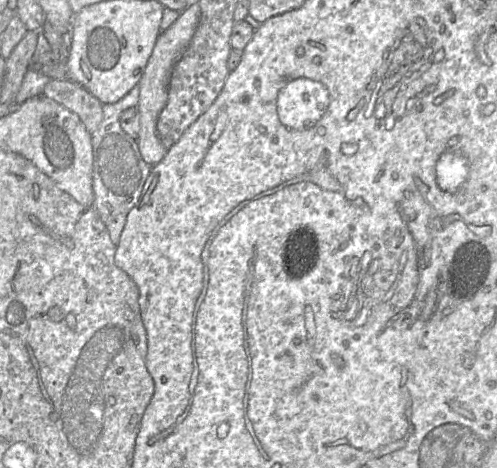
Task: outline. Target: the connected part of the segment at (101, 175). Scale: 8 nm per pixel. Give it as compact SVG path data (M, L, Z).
M137 83L118 102L104 104L103 119L98 129L91 134L93 149L92 188L94 193L94 209L105 224L110 239L118 246L127 215L137 203L150 173L151 167L142 158L138 143L131 138L120 125L121 113L136 107L139 101L139 84Z

